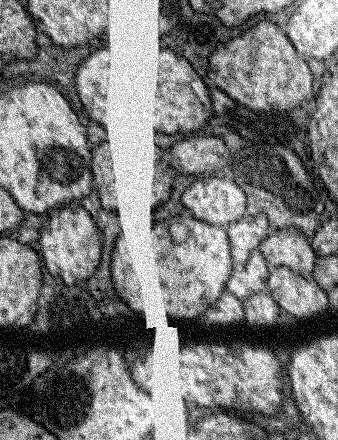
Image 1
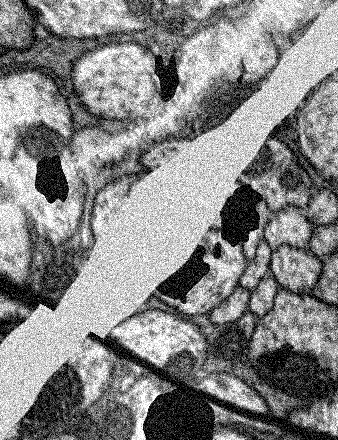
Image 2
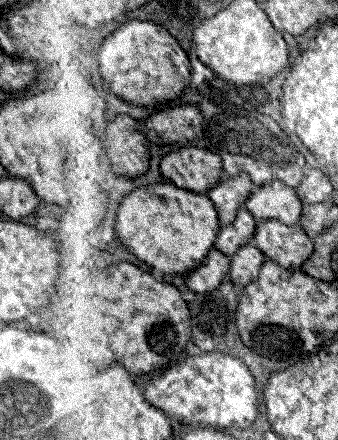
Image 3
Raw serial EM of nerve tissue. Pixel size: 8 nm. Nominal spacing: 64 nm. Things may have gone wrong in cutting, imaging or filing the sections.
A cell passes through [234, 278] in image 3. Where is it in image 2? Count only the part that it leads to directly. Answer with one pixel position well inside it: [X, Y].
[261, 299]

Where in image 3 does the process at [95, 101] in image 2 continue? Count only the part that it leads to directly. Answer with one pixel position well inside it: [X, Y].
[142, 63]

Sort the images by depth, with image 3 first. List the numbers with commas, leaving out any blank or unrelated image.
3, 1, 2

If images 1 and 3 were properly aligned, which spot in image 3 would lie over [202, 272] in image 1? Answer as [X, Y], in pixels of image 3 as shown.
[191, 234]

